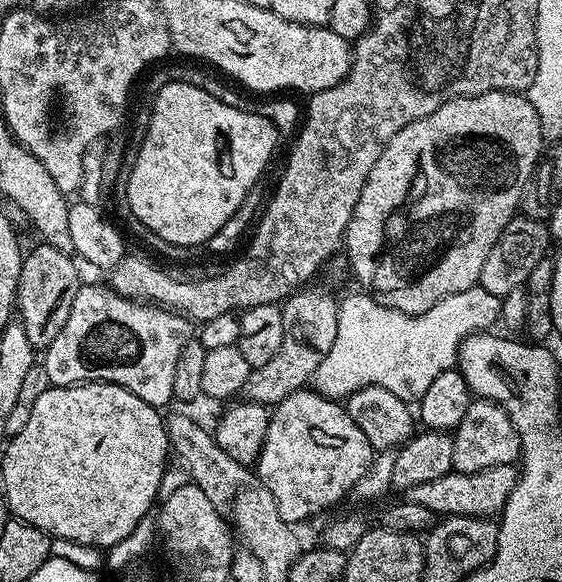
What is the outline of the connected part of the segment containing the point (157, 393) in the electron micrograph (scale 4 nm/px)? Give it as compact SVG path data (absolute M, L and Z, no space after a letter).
M79 286L76 301L72 301L72 313L64 321L64 329L56 333L56 341L45 348L44 365L48 369L51 384L56 387L72 387L76 383L115 383L140 397L148 405L162 409L166 402L174 399L172 377L176 377L176 361L180 349L191 342L191 320L185 319L165 307L156 307L149 303L126 299L110 290L109 286Z

